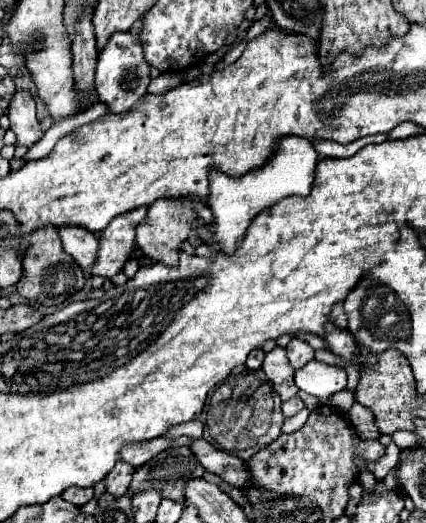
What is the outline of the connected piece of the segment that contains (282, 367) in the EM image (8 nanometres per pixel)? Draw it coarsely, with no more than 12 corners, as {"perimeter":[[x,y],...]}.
{"perimeter":[[284,347],[266,353],[262,371],[282,401],[298,393]]}

